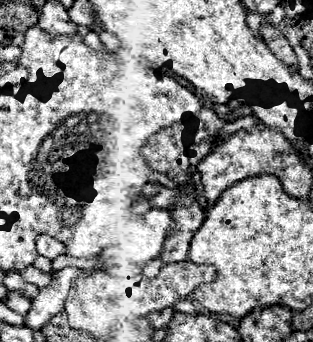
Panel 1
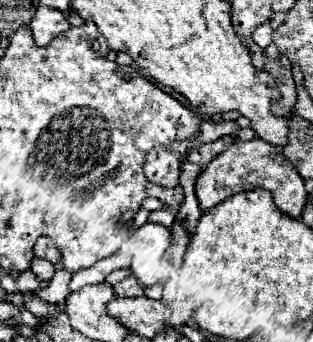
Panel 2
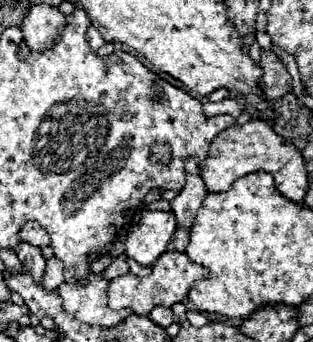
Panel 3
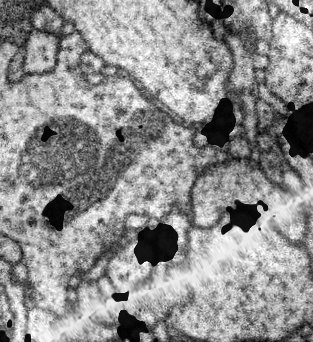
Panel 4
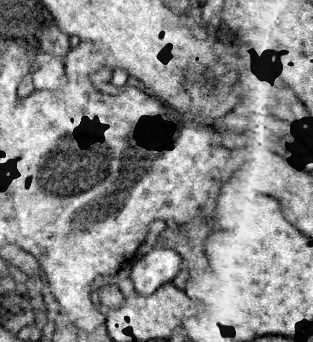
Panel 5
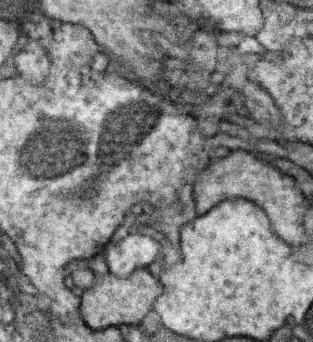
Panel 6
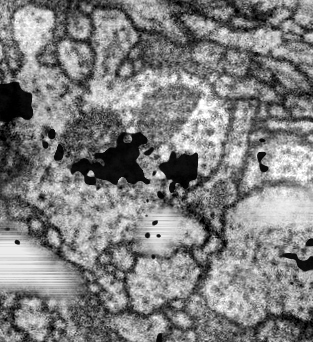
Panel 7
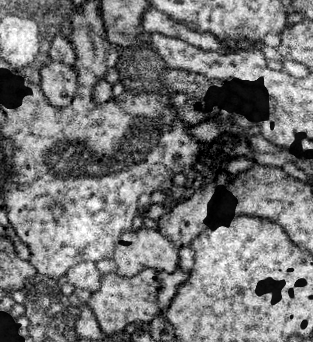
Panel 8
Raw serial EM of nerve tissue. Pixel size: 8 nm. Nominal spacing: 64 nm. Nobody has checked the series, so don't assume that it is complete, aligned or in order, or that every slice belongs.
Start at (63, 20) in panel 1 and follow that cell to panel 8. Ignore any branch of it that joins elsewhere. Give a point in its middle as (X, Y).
(58, 82)

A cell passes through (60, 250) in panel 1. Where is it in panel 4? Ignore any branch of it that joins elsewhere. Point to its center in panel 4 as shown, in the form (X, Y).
(0, 245)

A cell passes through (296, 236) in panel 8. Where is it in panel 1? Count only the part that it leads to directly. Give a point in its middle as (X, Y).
(263, 151)

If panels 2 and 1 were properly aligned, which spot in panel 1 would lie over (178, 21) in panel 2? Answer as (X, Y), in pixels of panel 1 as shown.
(187, 6)

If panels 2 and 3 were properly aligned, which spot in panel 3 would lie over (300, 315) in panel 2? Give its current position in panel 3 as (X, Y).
(306, 294)

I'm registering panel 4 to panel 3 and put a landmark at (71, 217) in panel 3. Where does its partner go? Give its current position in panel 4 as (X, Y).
(49, 239)

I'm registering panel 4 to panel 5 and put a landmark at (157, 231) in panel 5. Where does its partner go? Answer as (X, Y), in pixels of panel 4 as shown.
(137, 224)

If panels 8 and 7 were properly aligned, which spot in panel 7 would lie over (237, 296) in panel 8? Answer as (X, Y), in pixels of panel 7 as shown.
(270, 267)

